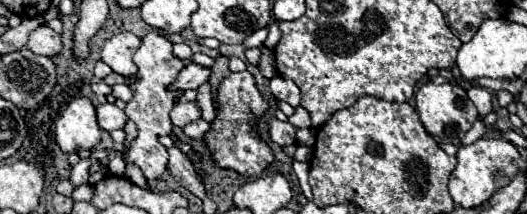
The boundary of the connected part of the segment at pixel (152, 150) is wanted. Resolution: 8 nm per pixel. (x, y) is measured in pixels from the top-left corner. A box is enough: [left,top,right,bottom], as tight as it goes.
[121,30,185,180]

